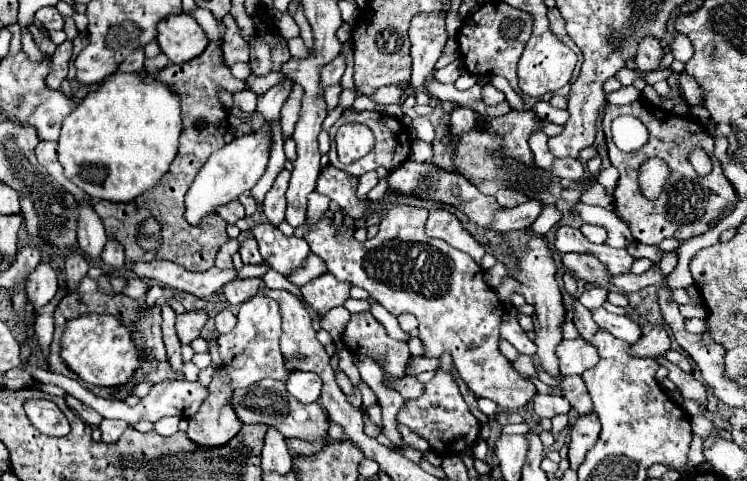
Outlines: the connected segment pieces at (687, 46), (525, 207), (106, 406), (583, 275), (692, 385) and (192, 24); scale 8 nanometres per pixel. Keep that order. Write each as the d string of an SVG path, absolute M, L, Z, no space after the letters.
M680 33L674 35L674 39L668 43L668 47L670 47L670 53L674 55L674 59L678 59L682 63L686 63L692 57L692 53L694 53L692 43L688 41L688 37L684 37Z
M538 199L520 203L518 207L512 207L512 209L500 209L494 213L492 223L486 229L494 231L494 233L524 229L534 223L534 219L540 215L540 211L542 211L542 201L538 201Z
M28 361L24 363L24 367L26 367L26 371L32 375L34 381L54 383L54 385L62 387L68 395L72 395L72 397L80 399L82 403L90 405L92 409L96 409L102 417L106 417L106 419L122 419L122 421L126 421L126 423L130 423L130 425L136 425L138 421L150 421L150 423L154 423L154 421L158 421L158 419L162 419L162 417L168 417L168 415L176 415L176 417L190 419L190 417L200 409L200 405L206 401L206 397L208 397L208 387L200 385L198 381L196 381L196 383L190 383L190 381L186 381L186 379L184 379L184 381L162 381L162 383L156 383L156 385L150 389L150 393L148 393L144 399L140 399L138 405L130 407L130 405L126 405L124 401L114 401L114 399L96 397L94 393L90 393L88 389L84 389L78 381L74 381L74 379L70 379L70 377L64 377L64 375L60 375L60 373L52 373L52 371L48 371L48 369L38 369L38 367L30 365Z
M564 253L562 263L566 269L570 269L574 273L574 277L578 281L600 285L600 287L610 285L610 275L604 273L604 265L600 265L600 261L596 261L596 257L592 257L592 255Z
M660 357L658 363L668 367L668 371L670 371L668 379L682 391L684 399L696 401L696 403L700 403L702 409L706 409L706 389L704 389L704 385L700 381L694 379L692 373L688 377L684 377L684 373L680 373L680 369L676 369L676 365L670 365L670 361L666 357Z
M178 13L158 23L158 45L172 63L180 65L198 57L206 49L208 37L192 15Z

